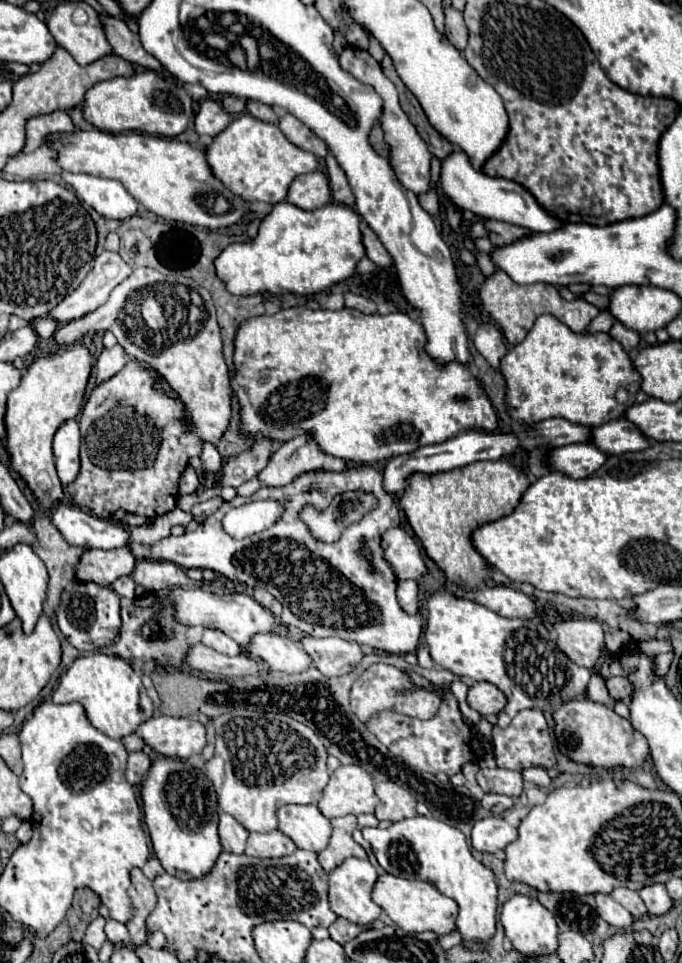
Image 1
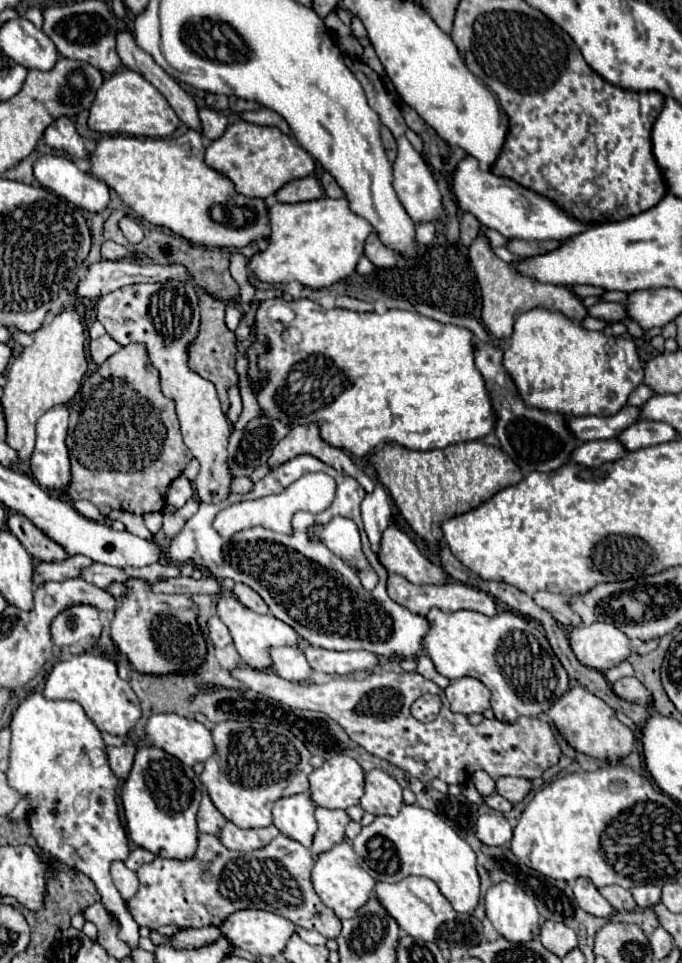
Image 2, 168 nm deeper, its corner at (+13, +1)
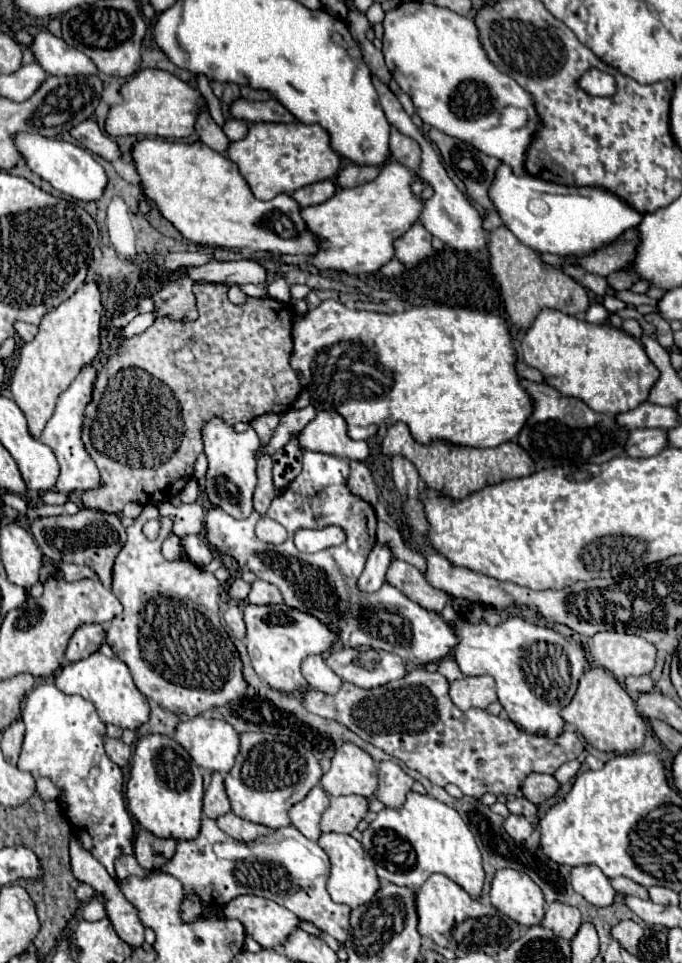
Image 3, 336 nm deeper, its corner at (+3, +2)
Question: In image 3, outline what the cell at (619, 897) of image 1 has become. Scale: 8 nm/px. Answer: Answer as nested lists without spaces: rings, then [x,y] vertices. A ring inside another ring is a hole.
[[[619,876],[619,878],[613,878],[611,880],[611,886],[619,892],[619,894],[629,894],[629,896],[637,896],[637,898],[643,898],[647,900],[649,894],[647,894],[647,888],[639,886],[637,882],[633,882],[631,878],[625,878],[625,876]]]

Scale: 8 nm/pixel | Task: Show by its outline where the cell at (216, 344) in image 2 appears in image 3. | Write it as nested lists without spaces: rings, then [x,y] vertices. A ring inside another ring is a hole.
[[[195,282],[193,284],[195,298],[197,298],[197,310],[199,318],[195,322],[171,322],[171,318],[157,318],[151,328],[147,328],[143,334],[137,334],[133,338],[127,338],[117,352],[109,358],[109,362],[99,370],[95,390],[93,390],[93,400],[85,408],[85,418],[83,418],[83,444],[89,452],[89,456],[95,460],[99,472],[101,472],[101,486],[95,490],[83,492],[83,504],[91,510],[101,510],[101,512],[113,512],[121,514],[123,506],[137,500],[143,506],[147,504],[159,504],[171,500],[177,492],[185,488],[189,478],[193,478],[193,464],[195,458],[203,452],[203,438],[201,438],[201,428],[207,424],[211,418],[221,418],[221,420],[231,420],[231,426],[237,422],[251,422],[257,416],[263,414],[283,414],[287,412],[293,402],[299,398],[303,384],[299,382],[299,374],[295,374],[289,358],[291,358],[291,326],[295,320],[295,310],[291,304],[273,300],[273,298],[247,298],[245,304],[233,304],[227,298],[227,286],[225,284],[211,284],[211,282]]]

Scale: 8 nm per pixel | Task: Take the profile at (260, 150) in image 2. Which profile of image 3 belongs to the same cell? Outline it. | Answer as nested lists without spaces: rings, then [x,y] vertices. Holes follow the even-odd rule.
[[[251,124],[247,136],[239,142],[231,142],[227,156],[237,164],[251,192],[259,200],[273,198],[277,194],[293,194],[295,190],[321,182],[335,180],[341,166],[341,156],[331,148],[331,138],[319,124]]]

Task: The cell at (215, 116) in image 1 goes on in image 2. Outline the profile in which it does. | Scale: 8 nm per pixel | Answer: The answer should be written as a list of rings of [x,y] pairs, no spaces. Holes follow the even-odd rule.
[[[209,107],[199,109],[199,119],[201,119],[201,133],[203,133],[203,137],[209,137],[209,139],[221,137],[225,127],[229,125],[225,113],[209,109]]]

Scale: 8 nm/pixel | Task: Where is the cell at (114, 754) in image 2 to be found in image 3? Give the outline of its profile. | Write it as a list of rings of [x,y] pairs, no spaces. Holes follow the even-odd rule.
[[[105,738],[105,752],[117,766],[127,766],[131,758],[131,746],[127,746],[121,738]]]

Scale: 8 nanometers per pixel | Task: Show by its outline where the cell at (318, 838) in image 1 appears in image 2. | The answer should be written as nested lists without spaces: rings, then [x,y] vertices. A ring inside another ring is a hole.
[[[309,793],[283,797],[273,805],[273,825],[291,839],[297,839],[301,845],[311,847],[313,835],[317,831],[315,805]]]

